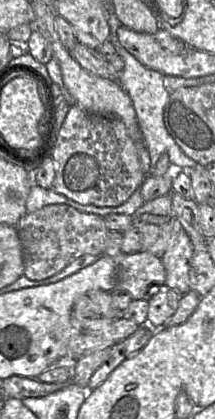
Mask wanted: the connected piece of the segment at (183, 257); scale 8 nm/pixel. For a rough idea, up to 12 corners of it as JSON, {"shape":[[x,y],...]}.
{"shape":[[184,229],[161,261],[165,285],[181,295],[190,291],[193,245]]}

